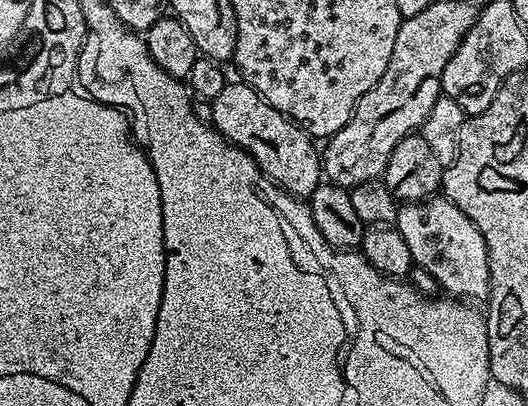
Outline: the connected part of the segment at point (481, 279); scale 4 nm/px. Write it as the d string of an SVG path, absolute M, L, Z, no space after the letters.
M432 197L418 203L400 206L399 216L394 226L405 237L405 245L409 245L411 262L416 268L428 271L448 296L460 301L486 300L491 294L491 274L489 273L489 253L485 249L485 237L481 237L481 229L465 217L461 209L457 209L446 197Z

